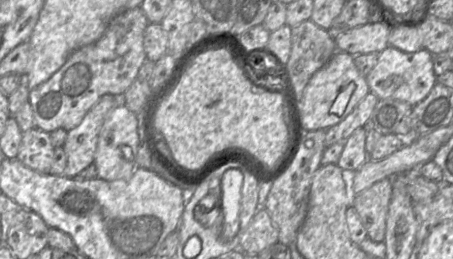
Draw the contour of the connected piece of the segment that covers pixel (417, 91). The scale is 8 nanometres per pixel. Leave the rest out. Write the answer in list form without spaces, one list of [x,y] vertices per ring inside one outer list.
[[[387,46],[378,55],[378,61],[366,76],[369,91],[379,99],[397,99],[412,106],[422,101],[437,83],[434,73],[434,55],[421,48],[415,52],[404,52]]]

